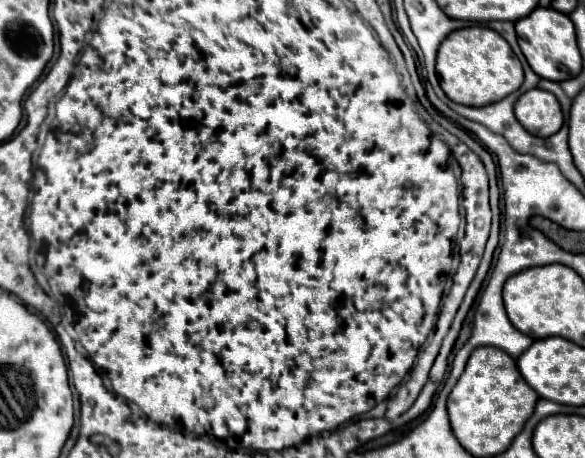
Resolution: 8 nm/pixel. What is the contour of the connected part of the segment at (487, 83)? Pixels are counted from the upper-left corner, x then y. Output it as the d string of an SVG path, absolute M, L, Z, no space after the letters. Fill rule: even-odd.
M472 26L452 32L452 36L448 36L444 44L440 44L436 72L444 94L452 102L466 106L486 106L498 102L518 90L524 80L522 64L512 52L510 44L496 30L484 26Z

